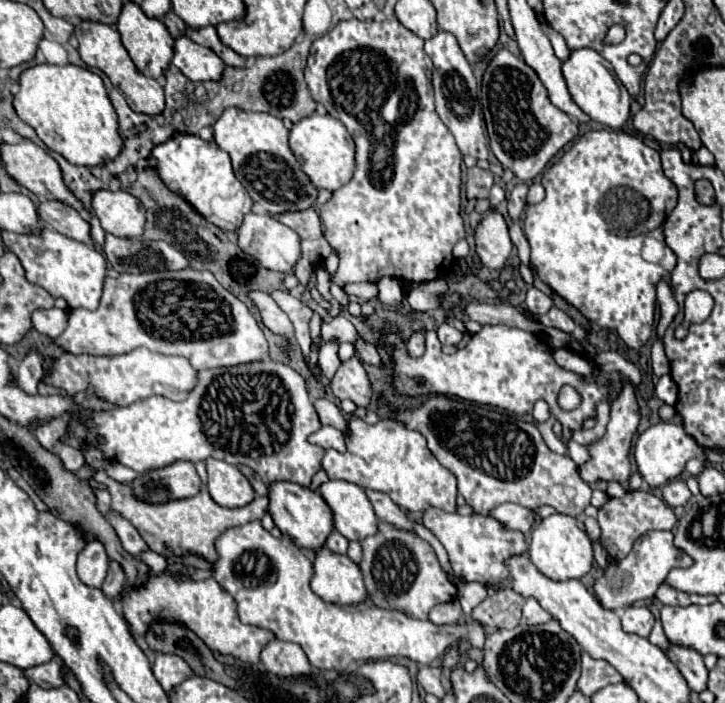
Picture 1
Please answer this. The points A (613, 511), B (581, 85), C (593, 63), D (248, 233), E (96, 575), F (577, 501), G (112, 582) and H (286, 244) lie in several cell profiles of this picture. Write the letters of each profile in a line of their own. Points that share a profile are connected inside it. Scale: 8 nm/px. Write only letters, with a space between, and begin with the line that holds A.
A
B C
D H
E
F
G

